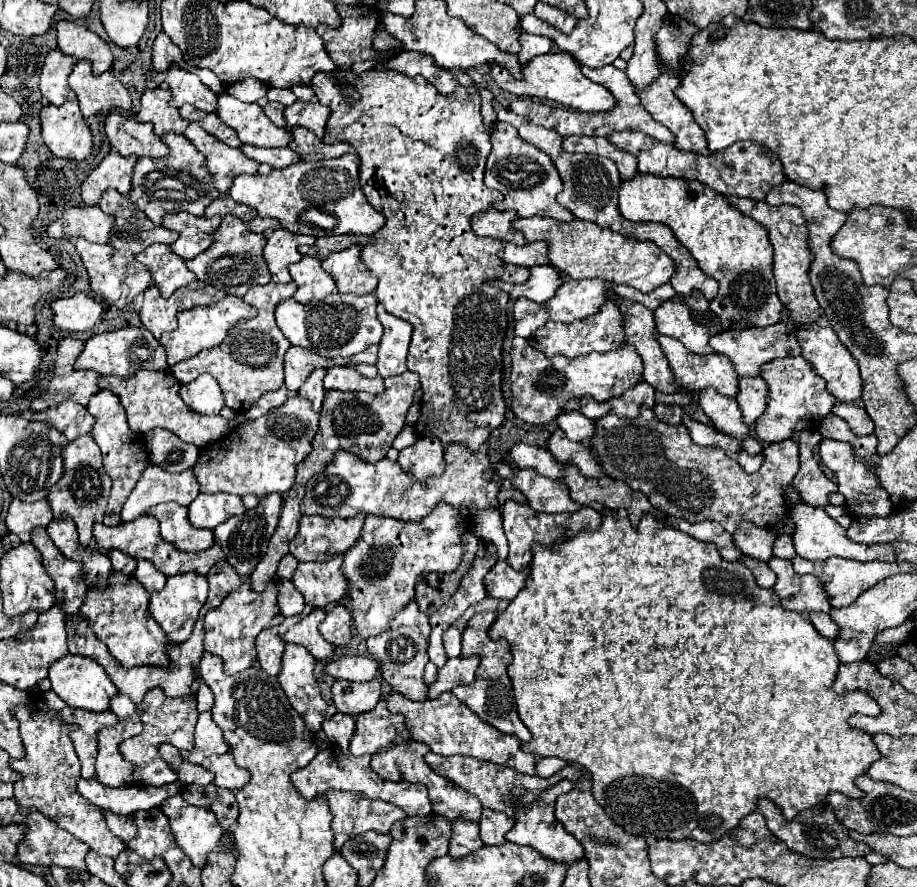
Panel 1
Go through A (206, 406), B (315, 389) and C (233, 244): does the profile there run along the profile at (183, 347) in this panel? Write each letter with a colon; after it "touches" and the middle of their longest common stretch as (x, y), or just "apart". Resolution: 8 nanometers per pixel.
A: apart
B: apart
C: touches (234, 295)

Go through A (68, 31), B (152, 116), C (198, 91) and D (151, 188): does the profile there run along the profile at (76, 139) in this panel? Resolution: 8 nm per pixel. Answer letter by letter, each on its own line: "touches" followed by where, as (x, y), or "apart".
A: apart
B: apart
C: apart
D: apart

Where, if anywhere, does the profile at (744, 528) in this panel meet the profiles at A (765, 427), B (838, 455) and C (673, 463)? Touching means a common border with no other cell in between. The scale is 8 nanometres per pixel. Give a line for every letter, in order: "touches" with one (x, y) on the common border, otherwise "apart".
A: apart
B: apart
C: touches (753, 524)

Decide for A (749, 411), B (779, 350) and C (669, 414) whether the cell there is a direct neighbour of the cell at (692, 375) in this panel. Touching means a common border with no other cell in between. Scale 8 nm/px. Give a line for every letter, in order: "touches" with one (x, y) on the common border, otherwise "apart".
A: touches (738, 387)
B: touches (729, 360)
C: apart

